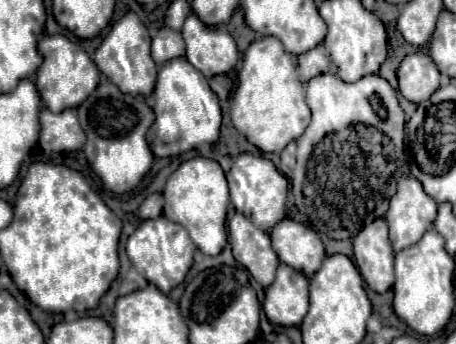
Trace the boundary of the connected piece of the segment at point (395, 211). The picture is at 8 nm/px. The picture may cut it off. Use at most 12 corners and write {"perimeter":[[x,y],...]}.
{"perimeter":[[404,177],[384,219],[394,251],[434,225],[436,201]]}

